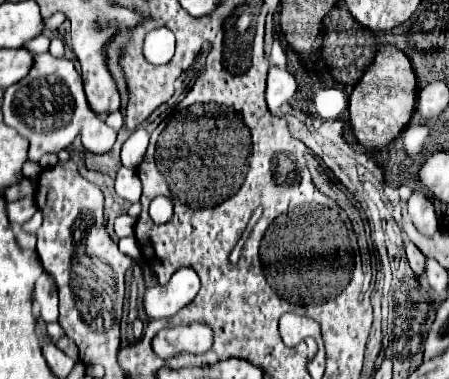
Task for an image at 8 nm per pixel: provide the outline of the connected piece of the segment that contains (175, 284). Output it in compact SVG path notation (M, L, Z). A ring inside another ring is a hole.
M179 269L167 285L145 291L145 313L151 319L173 317L187 307L199 291L199 279L193 269Z

